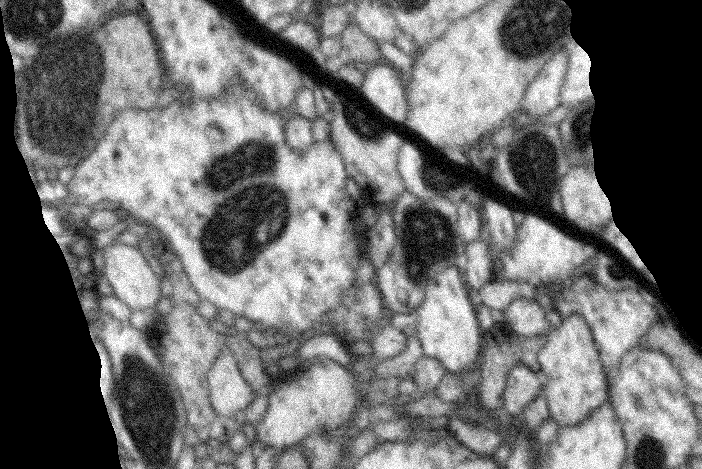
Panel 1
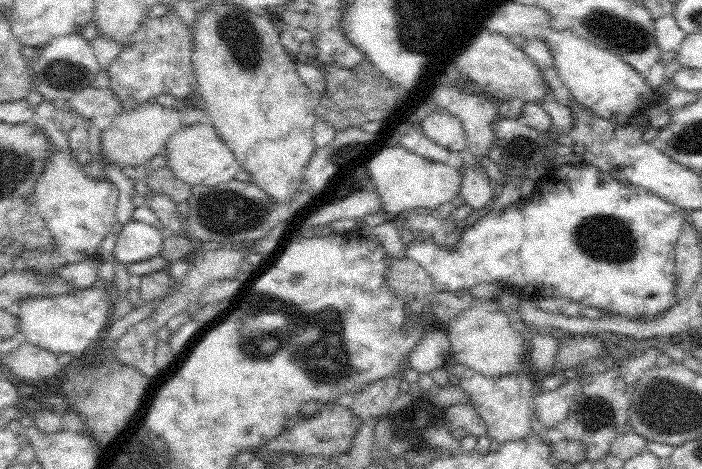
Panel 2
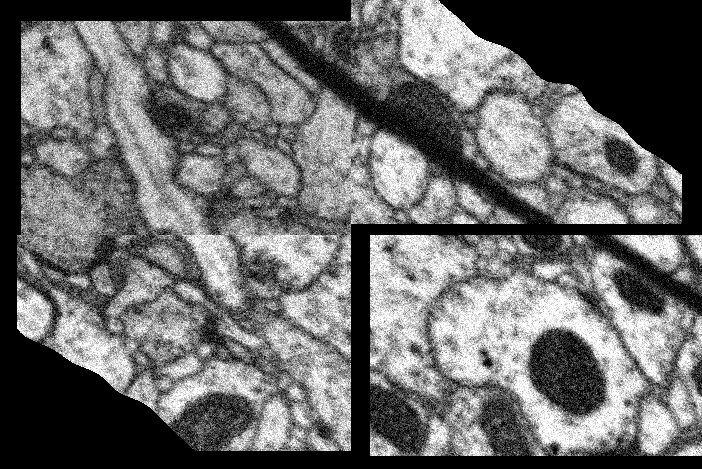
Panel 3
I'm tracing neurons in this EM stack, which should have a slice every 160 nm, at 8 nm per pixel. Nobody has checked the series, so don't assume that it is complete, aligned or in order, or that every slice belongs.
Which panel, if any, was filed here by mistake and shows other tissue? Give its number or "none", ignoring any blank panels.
none

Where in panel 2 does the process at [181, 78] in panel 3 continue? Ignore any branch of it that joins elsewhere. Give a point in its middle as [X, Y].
[136, 242]

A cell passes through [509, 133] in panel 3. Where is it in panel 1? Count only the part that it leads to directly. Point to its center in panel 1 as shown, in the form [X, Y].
[570, 361]

